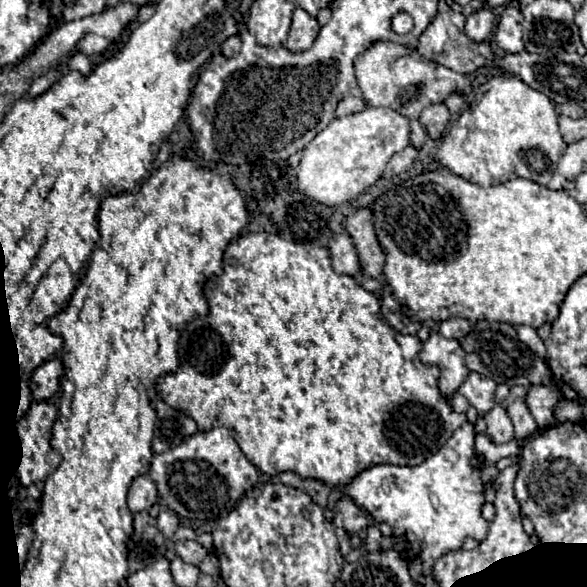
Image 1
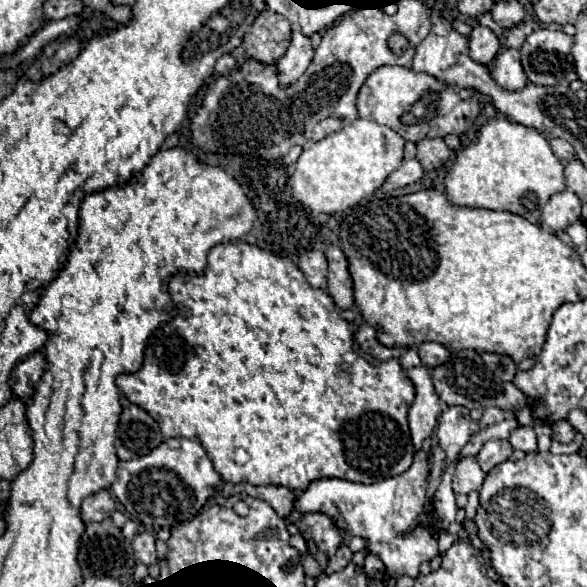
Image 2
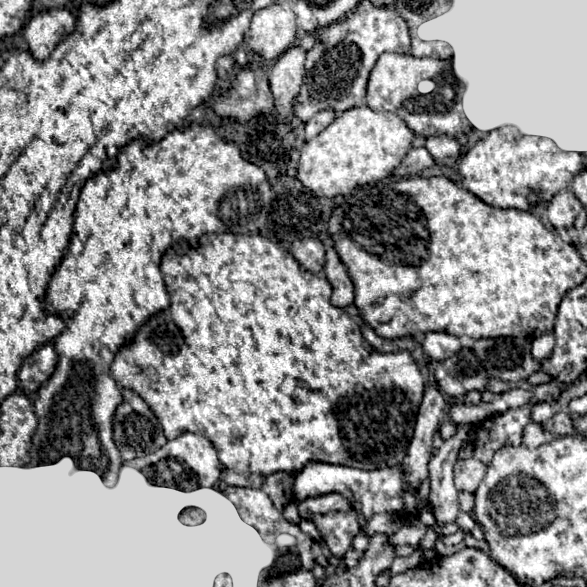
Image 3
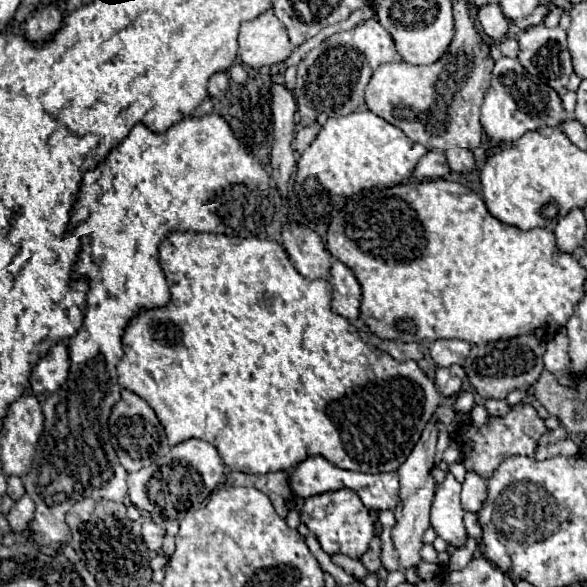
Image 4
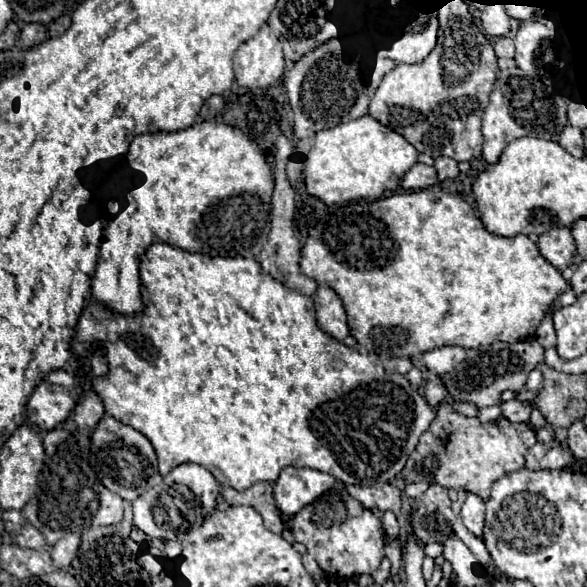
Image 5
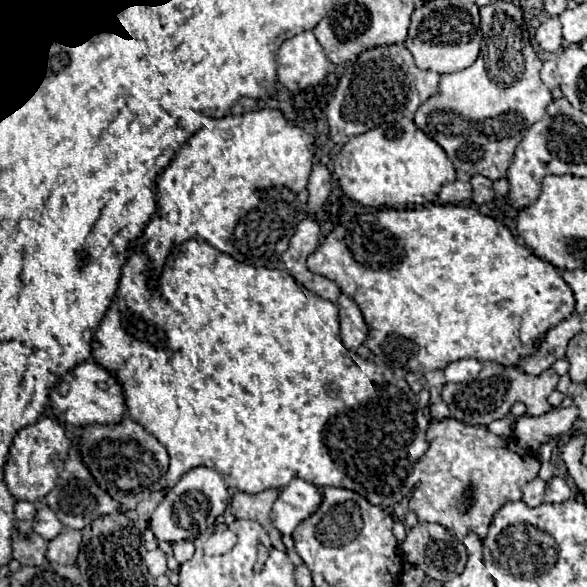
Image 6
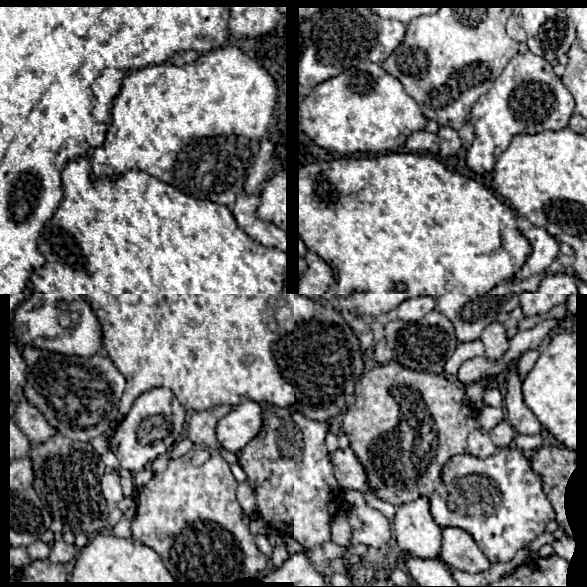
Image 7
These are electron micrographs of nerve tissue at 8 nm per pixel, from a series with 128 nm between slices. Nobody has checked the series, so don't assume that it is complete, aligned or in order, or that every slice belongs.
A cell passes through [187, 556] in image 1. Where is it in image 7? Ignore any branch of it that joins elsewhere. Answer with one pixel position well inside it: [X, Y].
[111, 486]

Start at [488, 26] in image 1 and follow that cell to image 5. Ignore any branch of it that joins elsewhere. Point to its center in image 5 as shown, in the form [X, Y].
[495, 21]

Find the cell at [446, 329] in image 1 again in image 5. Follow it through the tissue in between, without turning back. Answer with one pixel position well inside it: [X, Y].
[440, 361]

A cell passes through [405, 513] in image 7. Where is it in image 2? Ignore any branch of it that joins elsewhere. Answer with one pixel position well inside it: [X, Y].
[469, 477]

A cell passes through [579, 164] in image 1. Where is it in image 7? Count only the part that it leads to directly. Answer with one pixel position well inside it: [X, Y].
[546, 248]

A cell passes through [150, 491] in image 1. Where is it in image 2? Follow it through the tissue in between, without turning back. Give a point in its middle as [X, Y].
[99, 507]

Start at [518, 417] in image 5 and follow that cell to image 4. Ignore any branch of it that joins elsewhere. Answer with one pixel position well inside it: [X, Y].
[497, 408]

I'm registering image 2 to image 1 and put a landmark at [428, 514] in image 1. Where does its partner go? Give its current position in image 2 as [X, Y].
[390, 539]

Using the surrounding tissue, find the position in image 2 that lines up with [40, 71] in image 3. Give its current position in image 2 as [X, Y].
[41, 76]

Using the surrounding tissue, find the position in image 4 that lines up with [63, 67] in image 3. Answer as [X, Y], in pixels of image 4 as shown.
[55, 74]

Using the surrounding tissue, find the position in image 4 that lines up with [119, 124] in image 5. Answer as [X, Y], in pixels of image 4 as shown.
[124, 100]

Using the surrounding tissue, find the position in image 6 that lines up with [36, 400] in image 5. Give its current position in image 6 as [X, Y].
[57, 393]

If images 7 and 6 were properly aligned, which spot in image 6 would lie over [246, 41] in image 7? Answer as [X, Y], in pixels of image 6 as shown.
[296, 90]

